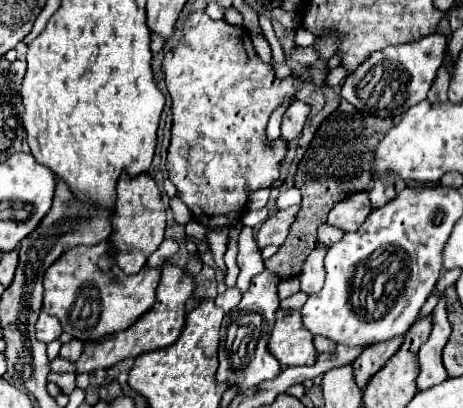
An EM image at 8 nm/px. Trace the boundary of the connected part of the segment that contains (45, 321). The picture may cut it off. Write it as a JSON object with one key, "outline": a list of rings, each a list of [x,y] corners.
{"outline":[[[41,312],[37,318],[37,324],[35,324],[35,332],[37,332],[37,340],[47,344],[47,342],[57,340],[63,330],[61,330],[61,324],[57,322],[57,318]]]}

